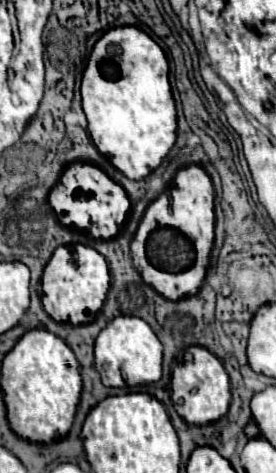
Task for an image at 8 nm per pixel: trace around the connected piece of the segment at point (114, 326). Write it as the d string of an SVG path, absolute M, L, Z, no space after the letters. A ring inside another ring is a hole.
M118 316L114 318L96 338L96 362L94 368L100 372L104 386L140 386L158 382L162 376L162 344L142 318Z

